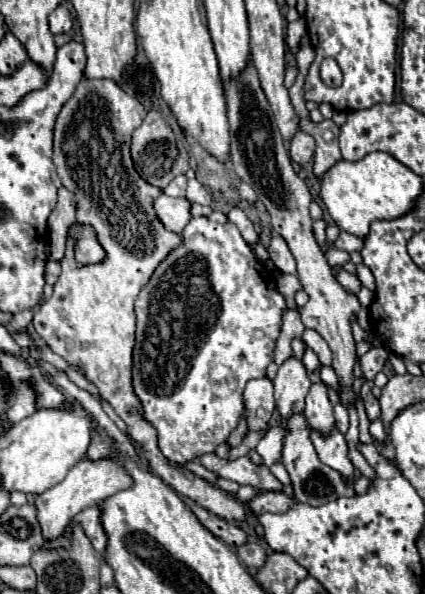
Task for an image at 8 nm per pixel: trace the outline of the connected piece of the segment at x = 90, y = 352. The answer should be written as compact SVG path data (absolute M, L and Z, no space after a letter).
M86 75L78 83L74 95L64 103L56 127L54 127L54 165L58 171L58 177L62 179L62 185L72 191L74 195L74 205L76 205L76 225L90 225L96 233L98 243L106 251L104 261L92 263L92 265L82 265L76 267L74 261L74 243L76 239L70 235L66 243L66 253L64 259L60 261L62 273L58 281L54 283L54 293L52 297L34 313L34 329L36 333L48 343L48 347L64 357L68 363L74 361L74 365L82 365L86 369L86 377L100 389L100 395L112 403L114 411L120 415L120 419L126 423L130 437L144 445L144 455L152 467L152 471L162 477L164 483L174 487L174 491L188 495L194 499L200 507L208 509L210 513L224 517L224 519L238 519L240 521L240 503L236 501L234 495L216 489L208 481L196 477L194 473L178 467L172 469L162 457L156 437L154 437L154 427L146 425L142 421L142 405L138 405L138 397L134 397L132 391L132 347L134 347L134 331L136 331L136 315L134 315L134 301L140 293L140 289L146 285L150 279L150 273L158 267L158 263L182 241L178 233L168 231L164 225L160 225L160 219L154 213L154 201L156 195L162 195L160 187L154 187L146 183L134 169L132 159L130 159L130 135L132 131L144 121L146 109L142 103L130 95L126 95L114 81L110 79L88 79Z

